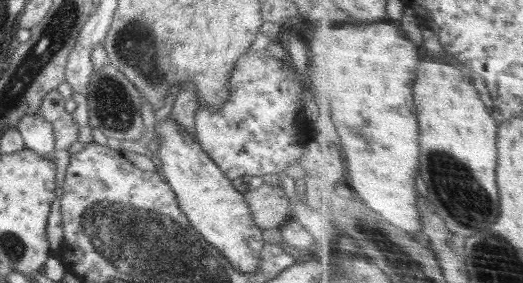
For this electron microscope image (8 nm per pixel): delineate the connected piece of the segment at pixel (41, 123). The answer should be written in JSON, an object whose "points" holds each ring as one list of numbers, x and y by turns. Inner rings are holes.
{"points":[[41,113,25,115,21,123,17,123,17,131,22,135,25,148,36,151,42,158,54,162,55,136,53,125,47,123]]}

